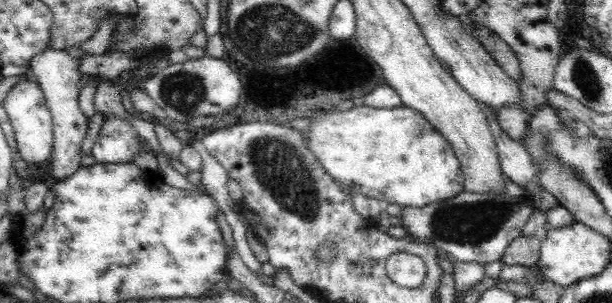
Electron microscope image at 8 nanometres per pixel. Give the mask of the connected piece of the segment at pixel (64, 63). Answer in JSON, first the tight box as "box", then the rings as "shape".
{"box":[31,47,88,181],"shape":[[[47,47],[43,53],[35,55],[31,64],[33,75],[43,90],[47,106],[53,120],[54,144],[50,151],[51,167],[50,178],[53,181],[63,181],[82,167],[83,139],[85,139],[88,126],[86,119],[78,106],[77,81],[79,74],[76,70],[76,54],[67,50],[54,50]]]}

